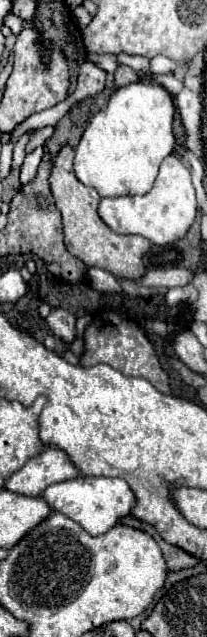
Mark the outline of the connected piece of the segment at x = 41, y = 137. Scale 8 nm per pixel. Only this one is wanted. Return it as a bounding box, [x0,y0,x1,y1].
[27,127,53,153]

